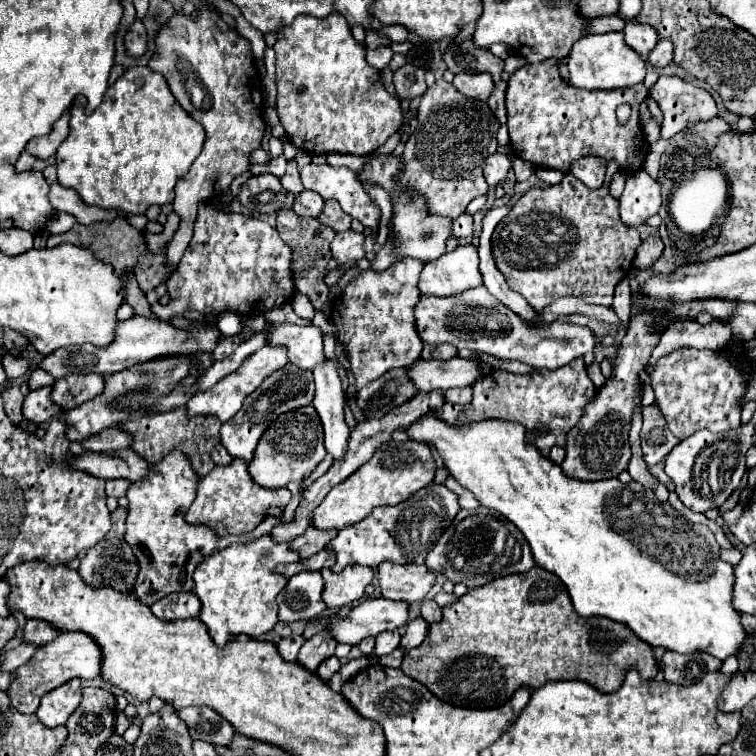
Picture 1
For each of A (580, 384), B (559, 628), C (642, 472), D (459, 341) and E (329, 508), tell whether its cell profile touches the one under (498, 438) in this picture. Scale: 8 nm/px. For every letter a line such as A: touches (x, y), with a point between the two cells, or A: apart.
A: touches (497, 420)
B: touches (593, 615)
C: touches (650, 490)
D: apart
E: touches (418, 441)

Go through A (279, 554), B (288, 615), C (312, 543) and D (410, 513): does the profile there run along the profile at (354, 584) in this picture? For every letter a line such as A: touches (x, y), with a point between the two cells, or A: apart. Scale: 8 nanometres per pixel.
A: apart
B: touches (322, 591)
C: apart
D: touches (350, 564)

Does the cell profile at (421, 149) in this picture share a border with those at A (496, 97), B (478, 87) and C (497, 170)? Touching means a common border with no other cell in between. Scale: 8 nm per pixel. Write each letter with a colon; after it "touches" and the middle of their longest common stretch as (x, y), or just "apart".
A: touches (492, 113)
B: touches (465, 95)
C: touches (482, 168)

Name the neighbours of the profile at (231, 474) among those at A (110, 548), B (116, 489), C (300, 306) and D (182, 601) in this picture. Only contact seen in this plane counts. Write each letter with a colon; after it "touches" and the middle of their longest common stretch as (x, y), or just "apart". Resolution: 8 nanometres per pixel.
A: apart
B: apart
C: apart
D: apart

